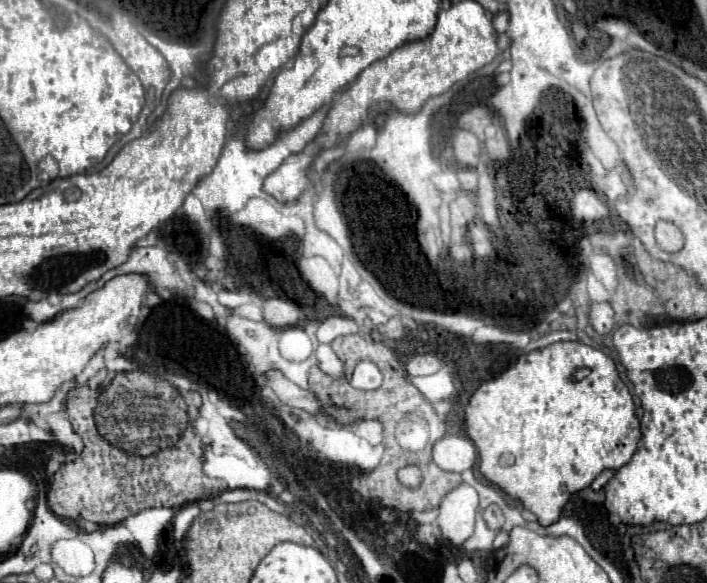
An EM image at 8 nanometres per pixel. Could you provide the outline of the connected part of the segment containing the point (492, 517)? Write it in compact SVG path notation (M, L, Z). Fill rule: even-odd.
M492 505L492 507L488 507L486 511L484 511L484 519L486 519L486 523L490 525L490 529L502 529L502 523L504 523L504 517L502 517L502 511L500 511L500 507L496 507L496 505Z

